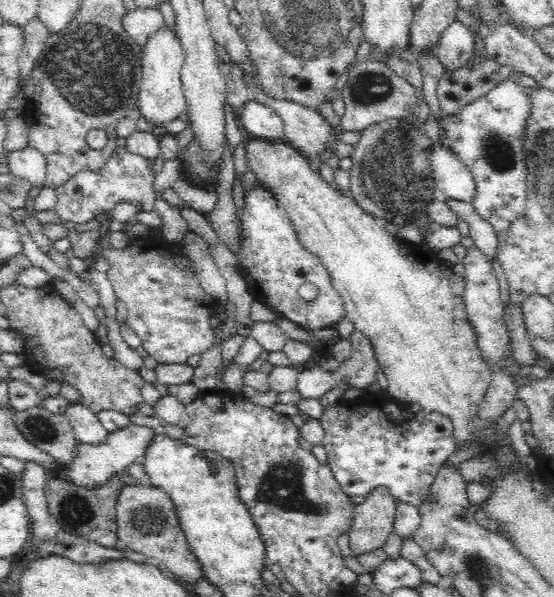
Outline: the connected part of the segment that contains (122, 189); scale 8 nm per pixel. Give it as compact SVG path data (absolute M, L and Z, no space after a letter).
M120 142L98 172L81 170L56 188L56 194L58 200L54 209L62 223L67 225L87 223L95 215L113 209L113 205L117 205L119 201L129 201L139 212L150 212L155 208L157 199L154 173L151 173L147 159L131 153Z

